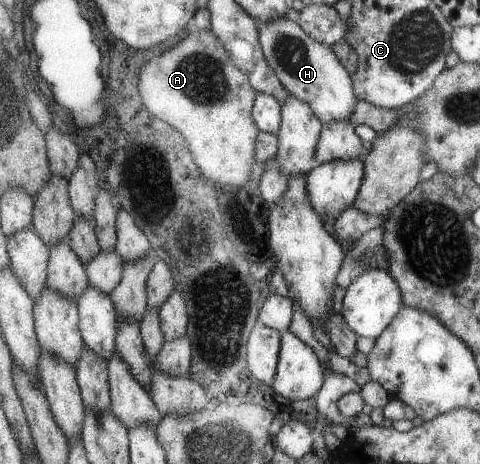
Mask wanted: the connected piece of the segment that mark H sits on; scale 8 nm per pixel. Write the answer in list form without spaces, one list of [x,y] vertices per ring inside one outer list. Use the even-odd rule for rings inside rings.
[[[285,17],[260,25],[259,31],[269,65],[277,72],[277,77],[291,95],[309,103],[313,113],[324,124],[351,120],[360,99],[353,89],[352,74],[344,63],[341,63],[332,46],[319,43],[301,27],[301,24],[289,22]]]

